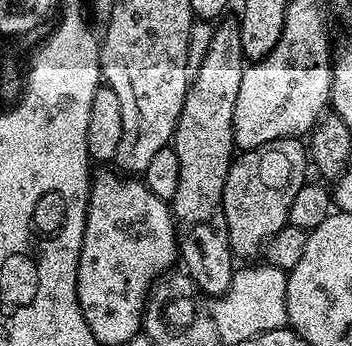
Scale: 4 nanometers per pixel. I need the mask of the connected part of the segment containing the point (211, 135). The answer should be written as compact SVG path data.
M227 19L218 21L209 50L194 69L187 89L173 137L181 178L177 182L177 194L169 201L175 218L178 259L187 267L185 272L190 283L196 284L210 298L224 296L237 271L237 260L229 242L229 226L225 222L223 195L225 178L237 152L233 138L233 106L237 106L237 90L241 90L245 57L241 50L239 21Z

